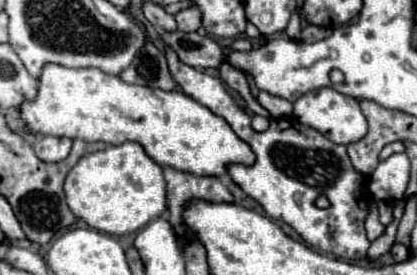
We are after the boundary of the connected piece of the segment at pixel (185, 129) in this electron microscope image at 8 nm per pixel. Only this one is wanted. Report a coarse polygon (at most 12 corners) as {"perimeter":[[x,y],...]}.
{"perimeter":[[47,63],[19,113],[33,133],[135,141],[193,175],[251,165],[189,95]]}

